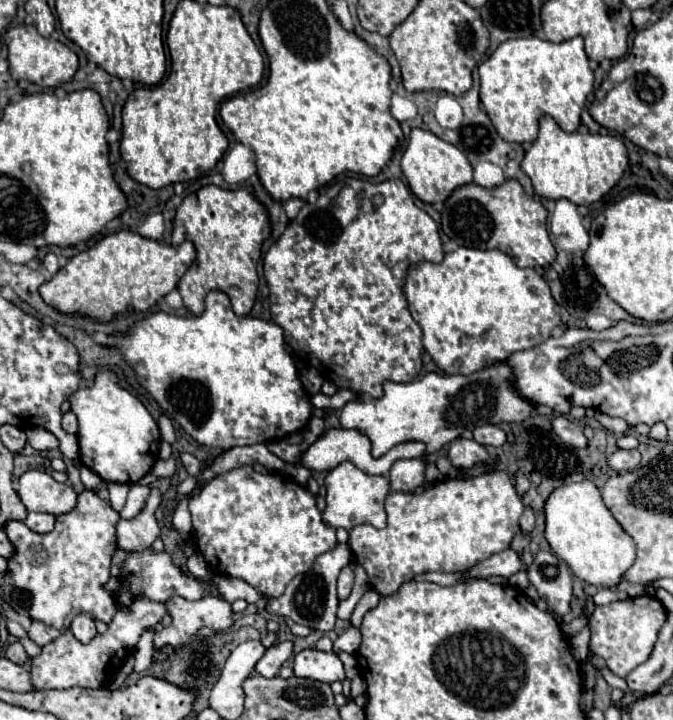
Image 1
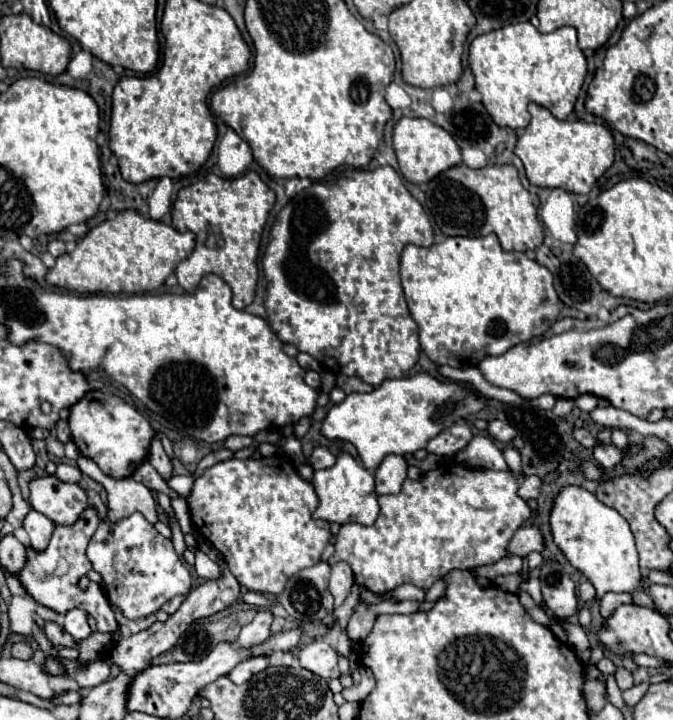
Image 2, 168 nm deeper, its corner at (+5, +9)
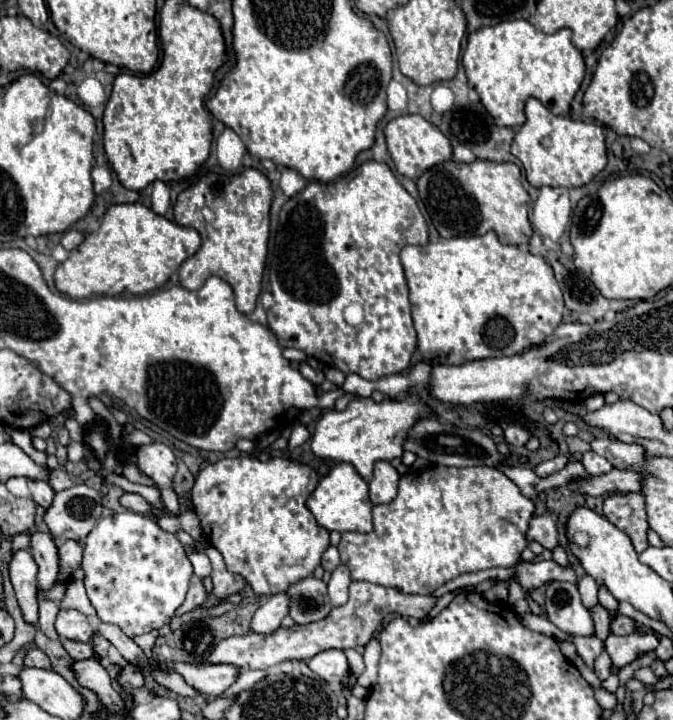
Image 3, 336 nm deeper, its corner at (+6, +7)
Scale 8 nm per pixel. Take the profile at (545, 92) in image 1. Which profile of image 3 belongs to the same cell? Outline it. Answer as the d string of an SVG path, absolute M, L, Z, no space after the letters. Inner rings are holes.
M524 19L480 27L468 35L462 65L468 81L478 91L482 105L490 111L498 127L520 127L524 123L524 103L528 97L542 101L554 115L570 111L570 101L584 79L584 59L570 37L566 29L546 35Z

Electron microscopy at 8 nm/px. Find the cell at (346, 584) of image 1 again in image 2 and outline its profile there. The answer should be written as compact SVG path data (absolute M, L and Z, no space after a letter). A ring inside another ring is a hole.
M339 561L331 567L329 589L331 589L331 595L335 597L335 607L339 607L345 601L353 583L355 583L355 575L353 575L353 569L347 563Z

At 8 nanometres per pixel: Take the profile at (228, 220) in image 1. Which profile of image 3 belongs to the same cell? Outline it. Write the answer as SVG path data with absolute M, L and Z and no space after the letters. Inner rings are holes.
M246 167L238 173L208 173L178 195L174 219L184 227L194 227L202 237L202 247L180 267L180 285L200 289L212 275L232 285L236 307L252 313L260 293L270 237L270 179L258 169Z

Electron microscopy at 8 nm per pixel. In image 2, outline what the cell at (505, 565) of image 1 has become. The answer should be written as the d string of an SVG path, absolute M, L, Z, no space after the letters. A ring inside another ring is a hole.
M533 525L521 527L515 531L513 539L507 545L507 557L513 557L513 555L527 557L531 551L543 551L543 537L539 529Z

